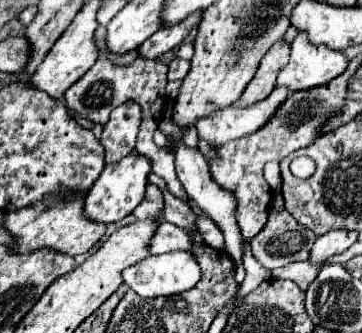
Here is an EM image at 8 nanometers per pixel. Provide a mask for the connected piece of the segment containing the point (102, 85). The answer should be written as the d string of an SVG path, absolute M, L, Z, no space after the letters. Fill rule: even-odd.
M100 56L96 60L96 64L76 84L72 84L66 90L64 100L66 100L66 106L70 110L74 110L82 118L92 120L92 122L96 122L100 126L104 126L108 122L110 112L116 106L120 106L122 102L138 102L142 106L142 126L140 126L140 134L136 138L136 150L140 154L152 158L154 160L152 170L160 172L160 176L166 180L172 194L186 200L188 196L182 190L182 186L180 186L180 182L178 182L178 178L174 174L174 158L168 154L168 150L162 150L152 142L154 130L158 128L158 122L162 118L162 108L164 108L164 102L166 102L166 96L164 96L164 88L166 88L166 82L168 82L166 72L168 72L168 66L160 64L160 60L136 58L134 64L130 64L130 66L116 66L116 64L110 64L104 56Z

